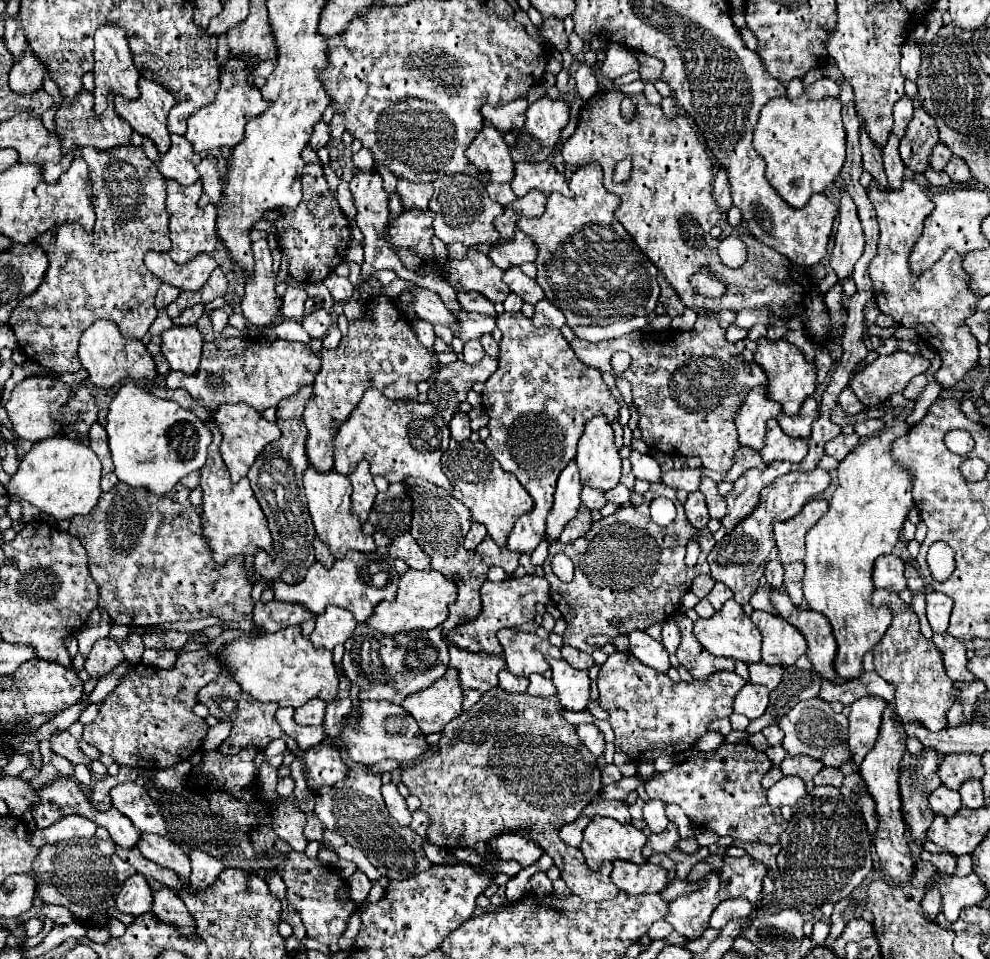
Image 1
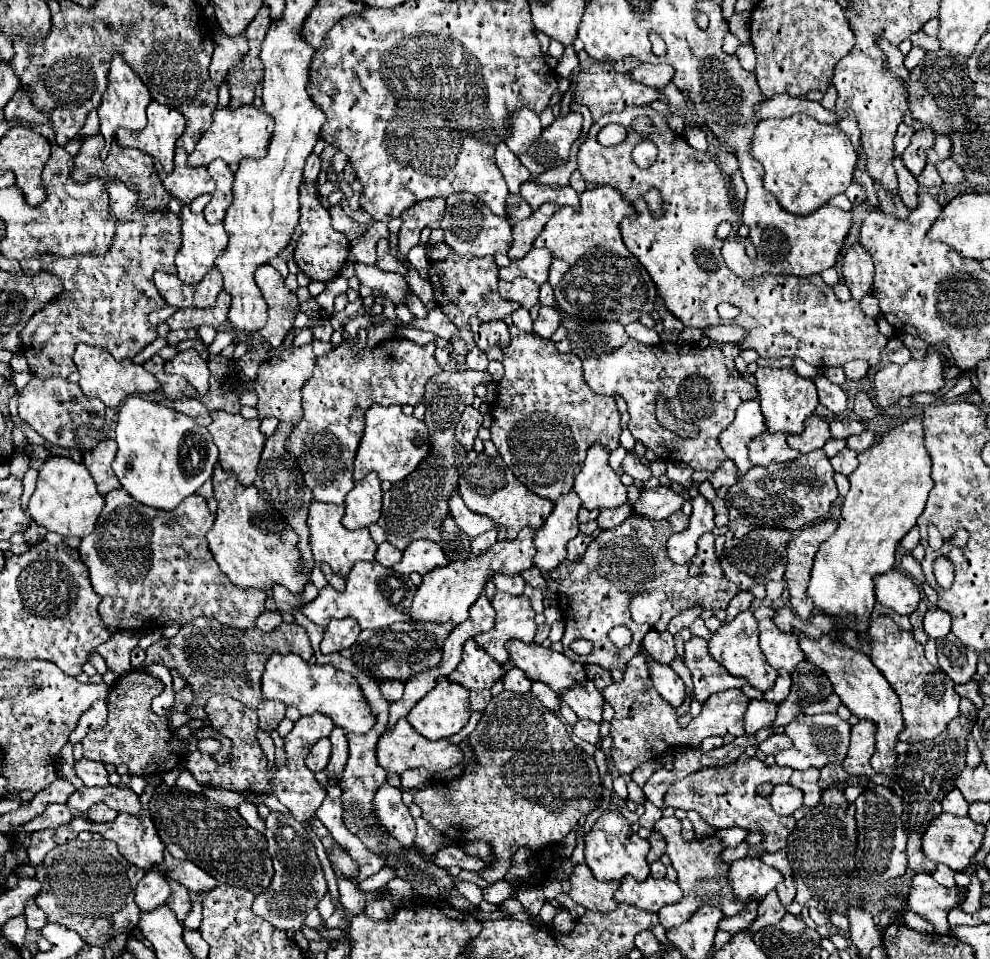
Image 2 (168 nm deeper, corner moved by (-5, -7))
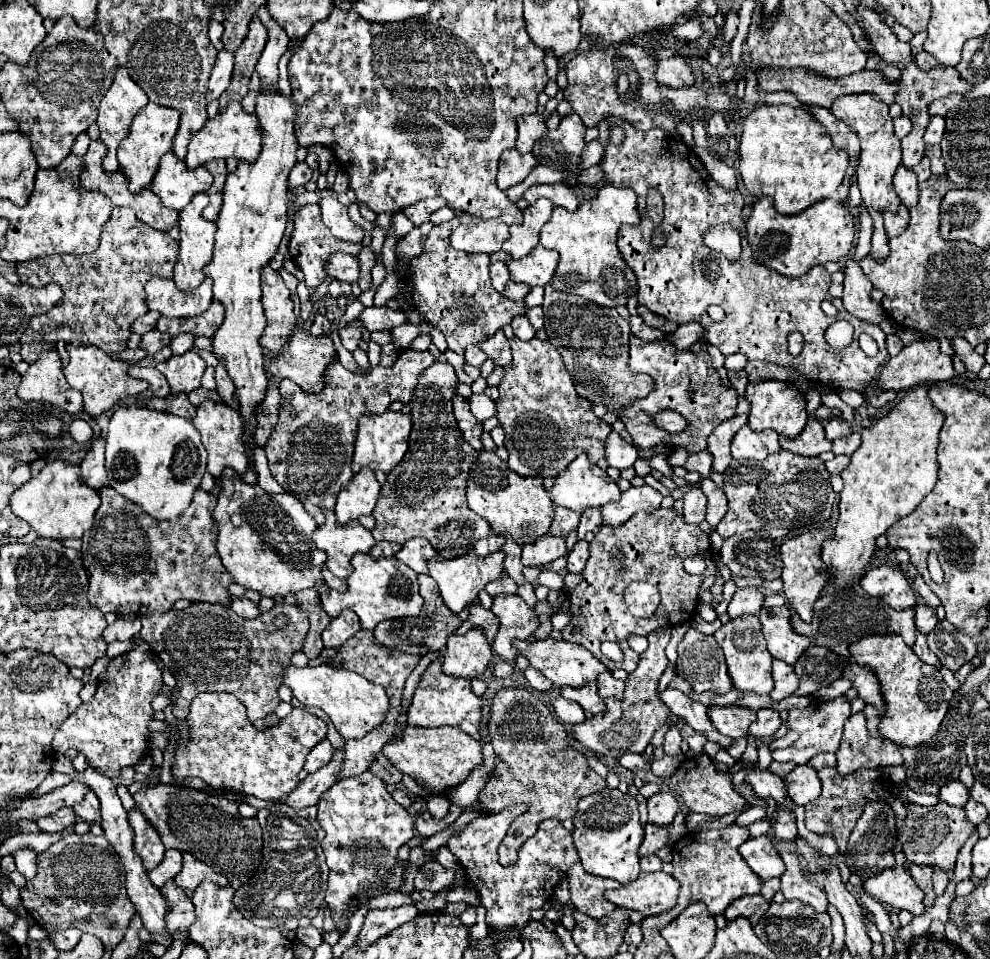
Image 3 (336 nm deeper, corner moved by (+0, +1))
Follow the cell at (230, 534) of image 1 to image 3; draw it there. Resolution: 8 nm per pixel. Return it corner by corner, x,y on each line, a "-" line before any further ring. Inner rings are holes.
226,472
216,480
220,494
218,504
214,508
214,522
218,528
216,550
222,558
226,570
234,576
234,582
260,592
262,596
286,596
296,594
304,588
316,586
322,582
322,566
326,562
326,554
314,546
312,532
316,530
314,518
304,510
304,506
292,494
270,494
260,486
246,484
238,474

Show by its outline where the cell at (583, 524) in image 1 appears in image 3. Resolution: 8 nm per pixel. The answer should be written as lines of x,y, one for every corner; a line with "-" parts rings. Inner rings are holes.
578,540
574,544
574,548
568,552
568,564
566,570
572,574
578,574
584,570
584,564
588,560
588,542
586,540

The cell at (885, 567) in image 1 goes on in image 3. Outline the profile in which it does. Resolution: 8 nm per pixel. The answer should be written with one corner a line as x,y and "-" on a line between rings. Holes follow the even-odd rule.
878,566
864,574
860,586
876,598
882,598
894,610
912,608
916,604
916,594
900,570
890,566

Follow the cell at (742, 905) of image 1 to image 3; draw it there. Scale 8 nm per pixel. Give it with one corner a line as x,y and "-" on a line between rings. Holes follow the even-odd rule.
756,894
756,896
744,896
744,898
734,900
734,902
726,908
724,918
726,918
726,920
734,920
734,918
738,918
738,916
744,916
744,918
748,918
750,924
754,926
766,910
768,910
768,902
766,902
760,894

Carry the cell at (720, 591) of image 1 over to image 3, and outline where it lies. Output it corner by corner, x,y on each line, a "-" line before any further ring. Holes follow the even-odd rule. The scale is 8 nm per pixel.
738,588
730,606
728,606
728,616
738,618
744,614
758,614
762,608
762,592
758,588

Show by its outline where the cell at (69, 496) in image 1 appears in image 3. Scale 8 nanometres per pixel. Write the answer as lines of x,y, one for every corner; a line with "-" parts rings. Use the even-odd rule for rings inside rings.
52,460
40,470
36,478
28,480
10,496
10,506
14,514
26,520
42,538
82,538
82,534
92,526
94,514
100,506
100,496
94,488
84,486
80,478
80,468
76,464

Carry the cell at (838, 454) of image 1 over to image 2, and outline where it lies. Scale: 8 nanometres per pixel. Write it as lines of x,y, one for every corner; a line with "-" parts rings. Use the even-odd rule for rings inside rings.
845,448
839,456
831,458
831,464
833,464
833,470
839,472
839,474
843,474
843,476
849,476
859,466
857,454
853,450
849,450
849,448

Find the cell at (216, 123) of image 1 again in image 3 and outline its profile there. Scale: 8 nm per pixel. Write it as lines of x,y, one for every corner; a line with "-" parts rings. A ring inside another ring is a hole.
230,102
224,112
216,114
216,118
206,120
206,124
202,126
202,130
198,130
198,134
192,134
190,144
188,144
186,166
198,168
198,166
206,164
208,160
232,158
232,156
238,158
238,160
254,162
258,158
260,150
262,150
262,140
264,140
264,132
260,128
256,114
244,112
240,102

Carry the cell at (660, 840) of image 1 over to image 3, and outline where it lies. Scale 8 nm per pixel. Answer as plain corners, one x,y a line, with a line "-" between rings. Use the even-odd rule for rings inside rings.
646,824
644,826
644,842
640,844
640,850
638,854
640,856
648,856
648,854
654,854
656,850
660,850
668,845
670,836
667,830
664,830
662,826
656,826
656,824

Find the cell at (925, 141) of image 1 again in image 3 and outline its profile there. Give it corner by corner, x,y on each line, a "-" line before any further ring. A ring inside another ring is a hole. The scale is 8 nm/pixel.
914,126
912,132
906,138
902,138
902,164
906,168
914,168
924,156
922,136
924,136
924,128

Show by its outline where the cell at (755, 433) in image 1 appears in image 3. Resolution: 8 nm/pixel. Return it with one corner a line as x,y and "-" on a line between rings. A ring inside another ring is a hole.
748,414
732,416
726,422
718,424
714,428
714,432
710,434
710,438
708,438
708,452
714,456
714,464
712,464
714,472
724,472
728,468
728,464
732,462
730,442
732,442
734,434
738,432
738,428
742,428
746,422
748,422

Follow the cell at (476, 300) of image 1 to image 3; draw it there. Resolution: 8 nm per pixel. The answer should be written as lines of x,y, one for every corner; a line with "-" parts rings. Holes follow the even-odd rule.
498,330
494,336
490,336
488,340
478,344
498,366
508,366
512,362
510,356
510,340
504,336
502,330

